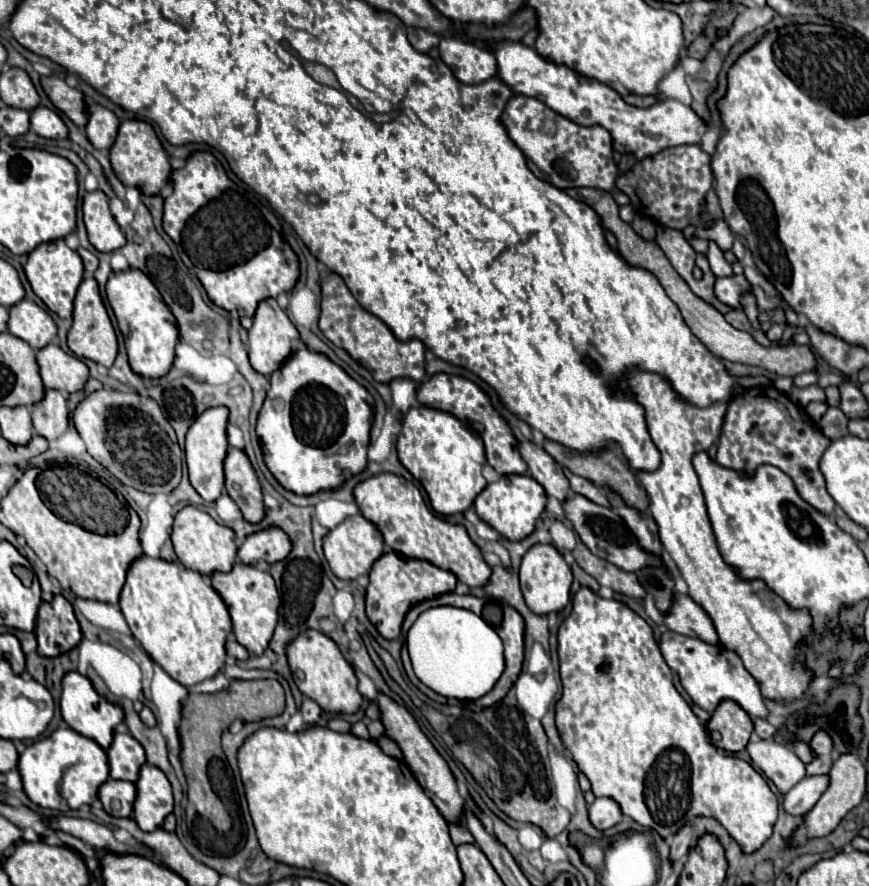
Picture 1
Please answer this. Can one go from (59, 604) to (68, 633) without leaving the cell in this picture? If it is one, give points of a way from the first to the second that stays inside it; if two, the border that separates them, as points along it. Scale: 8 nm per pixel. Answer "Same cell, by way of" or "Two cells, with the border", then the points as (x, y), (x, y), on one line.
Same cell, by way of (63, 619)

